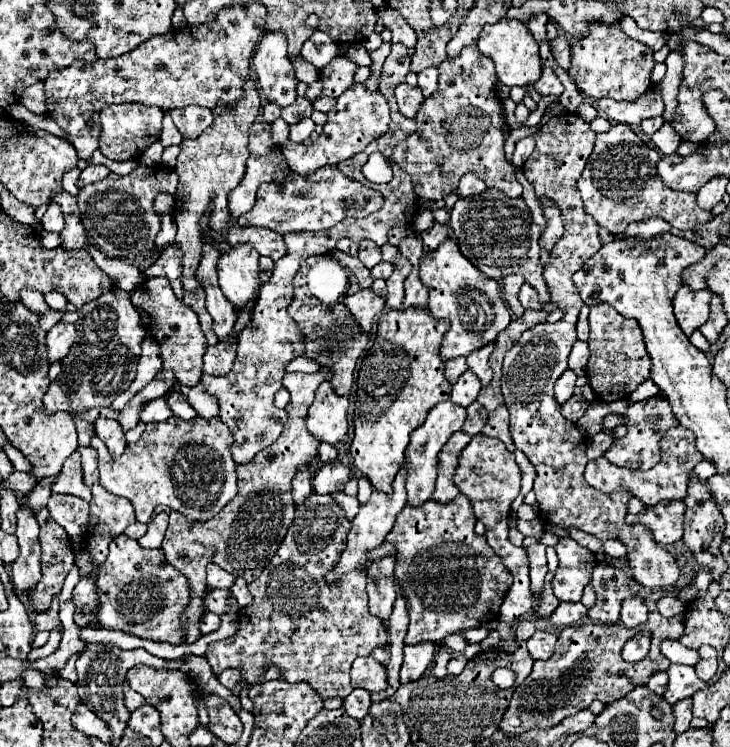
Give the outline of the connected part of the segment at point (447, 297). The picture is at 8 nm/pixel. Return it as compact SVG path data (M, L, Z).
M445 240L435 250L425 252L419 258L421 282L429 288L429 312L433 318L449 318L451 326L441 344L443 360L469 356L473 350L493 342L501 330L511 322L511 314L501 298L501 286L497 280L487 278L475 268L459 250L455 240Z

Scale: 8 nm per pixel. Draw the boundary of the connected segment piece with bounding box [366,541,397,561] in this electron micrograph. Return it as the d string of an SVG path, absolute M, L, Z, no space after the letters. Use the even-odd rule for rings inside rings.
M384 542L379 547L370 550L366 553L366 556L369 560L374 560L375 558L387 556L387 555L393 555L395 556L397 554L394 546L389 542Z

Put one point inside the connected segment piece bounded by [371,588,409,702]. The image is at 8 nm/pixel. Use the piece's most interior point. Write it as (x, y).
(399, 619)

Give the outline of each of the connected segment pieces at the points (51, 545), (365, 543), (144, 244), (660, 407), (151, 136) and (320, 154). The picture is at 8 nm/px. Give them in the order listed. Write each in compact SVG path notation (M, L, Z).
M47 508L37 513L37 521L41 526L39 542L43 576L29 592L29 602L37 612L41 612L47 610L51 606L51 598L61 592L63 580L73 564L73 543L67 532L50 517Z
M401 466L401 470L397 472L395 480L393 480L393 494L387 494L387 492L381 492L381 490L373 490L371 498L367 504L361 504L359 506L359 512L357 516L351 520L351 532L347 536L347 546L339 558L339 564L335 570L331 570L331 574L327 576L329 582L335 582L339 580L345 572L357 568L357 566L365 566L367 564L367 558L365 558L365 552L369 548L375 548L379 546L385 536L389 534L389 530L393 528L393 518L397 518L397 514L401 512L401 508L407 504L407 494L405 494L405 478L407 478L407 468Z
M139 164L131 174L117 176L109 174L101 182L93 186L85 186L79 196L79 212L83 226L93 240L93 244L109 258L117 258L129 264L139 264L145 258L153 256L155 238L161 230L161 218L153 210L153 198L159 192L175 194L177 188L177 172L159 164L145 166Z
M651 398L643 402L631 402L627 412L623 414L627 420L627 434L623 438L617 438L613 446L605 452L605 458L611 464L617 466L627 466L627 468L653 468L659 462L659 440L661 434L669 428L675 426L677 420L673 418L673 412L669 410L669 402L663 398Z
M139 102L107 106L105 110L101 110L101 128L103 128L99 138L101 154L111 160L139 158L155 140L159 140L161 120L163 120L163 110L157 106L143 106Z
M353 82L337 98L337 104L327 112L327 122L315 142L305 146L305 144L295 144L289 140L289 142L285 142L285 146L281 146L281 150L287 158L291 172L307 178L323 166L335 166L343 160L349 160L357 152L363 152L369 142L373 142L377 136L385 134L387 124L389 124L389 106L387 106L385 98L379 92L369 92L365 84Z

